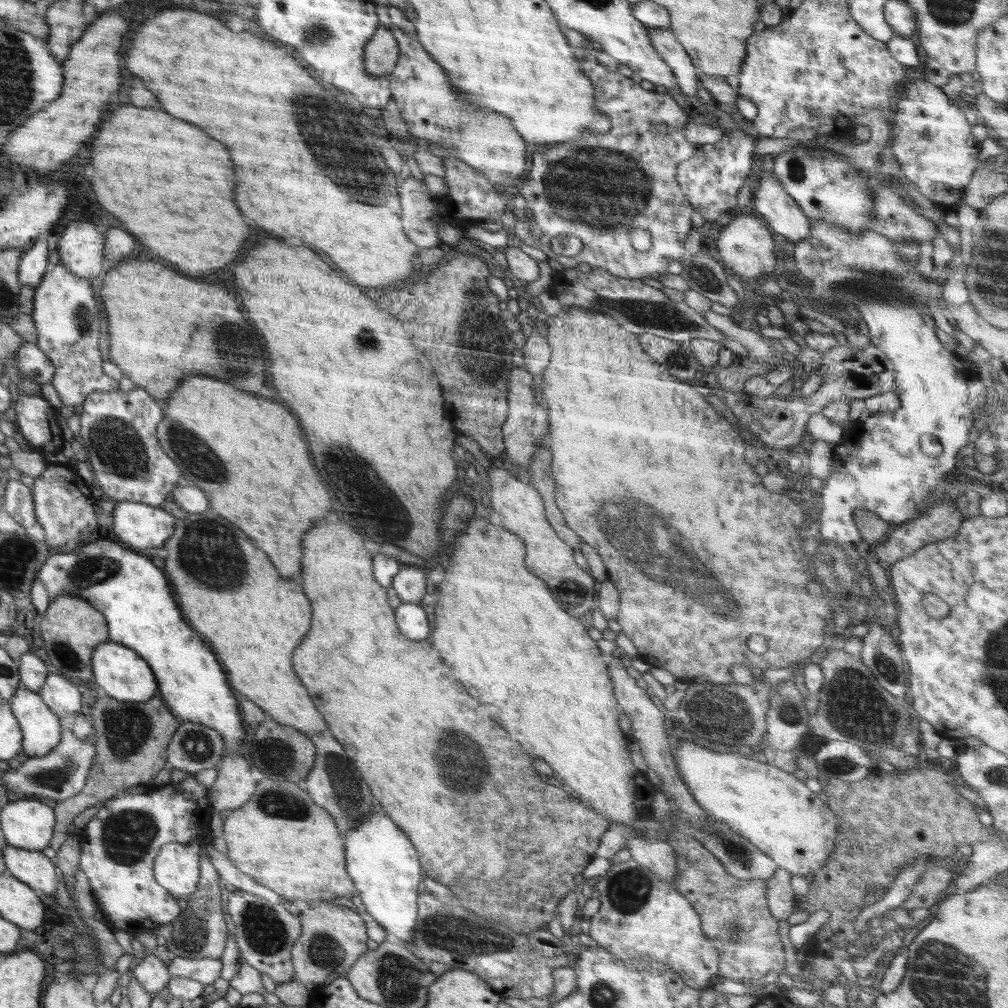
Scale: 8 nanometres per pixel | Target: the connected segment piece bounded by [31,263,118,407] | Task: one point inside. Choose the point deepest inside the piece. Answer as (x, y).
(67, 319)

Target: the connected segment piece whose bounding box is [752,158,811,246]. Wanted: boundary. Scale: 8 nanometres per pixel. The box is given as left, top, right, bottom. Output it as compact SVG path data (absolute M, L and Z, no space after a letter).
M762 158L762 164L755 170L759 176L757 180L758 190L753 197L755 211L762 216L761 218L770 226L774 232L782 234L787 240L795 243L808 240L811 231L811 221L805 215L801 206L785 191L784 185L770 172L767 172L766 166L770 159Z

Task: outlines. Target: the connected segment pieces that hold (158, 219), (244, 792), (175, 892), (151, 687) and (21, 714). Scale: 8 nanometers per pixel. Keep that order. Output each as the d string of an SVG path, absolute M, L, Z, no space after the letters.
M128 106L128 108L118 108L116 112L110 112L98 132L98 138L92 142L92 166L94 166L94 178L92 178L92 188L94 188L94 194L100 202L100 206L104 210L108 210L112 216L116 216L118 220L122 220L126 224L126 230L130 234L134 234L144 246L148 248L154 248L158 256L170 260L174 266L178 266L178 270L186 272L186 274L204 274L204 272L210 272L210 270L216 270L216 268L222 268L226 266L228 262L232 262L244 248L246 240L248 240L248 224L244 222L244 218L240 216L236 204L232 202L232 190L236 186L236 180L234 180L234 164L230 160L230 154L228 150L212 140L210 136L206 136L200 128L196 128L194 124L188 124L184 120L176 120L174 116L162 112L162 110L156 110L156 108L136 108L136 106Z
M224 755L221 762L218 764L220 770L214 785L208 788L208 798L211 804L210 811L218 810L233 810L240 806L244 806L250 797L254 794L257 787L257 781L252 778L250 773L252 764L244 760L245 755L238 756L237 758L229 758Z
M195 841L165 844L154 859L156 882L174 898L188 900L199 881L200 843Z
M108 640L95 648L91 663L94 665L94 680L96 680L96 684L100 684L98 688L116 700L144 703L150 700L154 696L154 692L158 690L158 683L150 665L135 649Z
M20 686L10 703L22 729L21 750L28 757L46 756L62 742L64 721L48 708L39 693Z

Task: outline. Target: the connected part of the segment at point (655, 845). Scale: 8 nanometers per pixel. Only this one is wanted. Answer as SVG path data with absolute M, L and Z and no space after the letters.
M638 836L627 840L632 859L649 868L659 881L672 883L675 879L676 857L674 849L666 842L650 842L650 837Z

